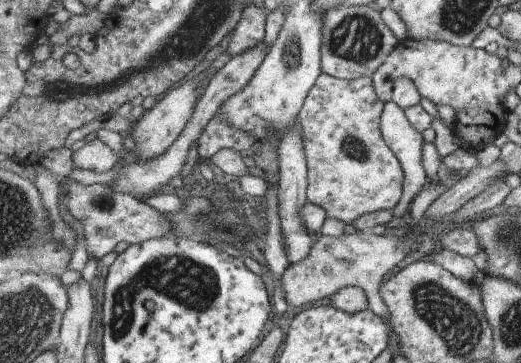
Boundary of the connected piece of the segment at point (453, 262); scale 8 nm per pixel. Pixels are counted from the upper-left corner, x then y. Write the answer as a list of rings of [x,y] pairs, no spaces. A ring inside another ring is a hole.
[[[447,248],[442,251],[431,252],[431,261],[444,267],[456,277],[464,279],[466,282],[474,281],[475,286],[480,288],[485,273],[478,270],[471,258],[459,255]],[[434,255],[434,257],[432,257]]]

